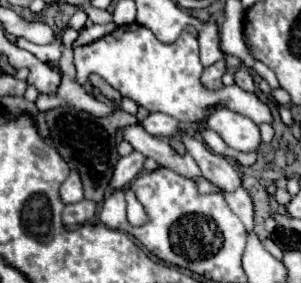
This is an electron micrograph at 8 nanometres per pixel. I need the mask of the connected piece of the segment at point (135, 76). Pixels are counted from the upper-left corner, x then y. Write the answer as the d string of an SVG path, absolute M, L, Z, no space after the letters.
M140 24L118 26L112 34L92 44L74 48L74 66L78 84L84 86L90 74L98 74L114 90L126 98L136 100L148 112L164 112L180 122L204 122L214 108L228 108L254 120L256 124L272 122L268 104L256 94L244 92L240 86L224 86L212 92L200 84L204 66L200 64L198 56L198 40L190 30L186 30L174 44L162 44L156 40L152 30Z

